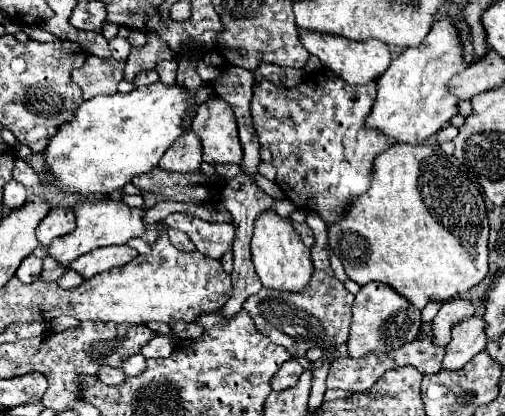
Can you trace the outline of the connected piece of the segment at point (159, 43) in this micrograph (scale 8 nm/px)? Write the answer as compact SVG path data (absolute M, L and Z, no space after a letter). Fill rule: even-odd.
M146 36L146 44L140 48L132 48L128 60L126 60L126 70L124 70L124 78L126 80L134 80L134 76L142 70L150 70L156 66L156 62L160 60L172 60L176 56L176 52L168 50L168 44L164 44L164 40L160 40L160 36Z

